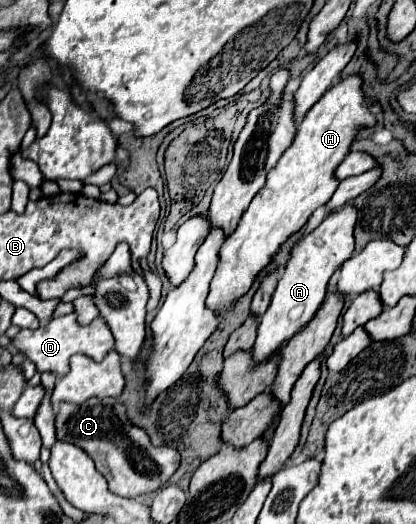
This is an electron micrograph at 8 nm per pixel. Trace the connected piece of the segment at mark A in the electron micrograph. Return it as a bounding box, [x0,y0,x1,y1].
[253,203,357,361]

